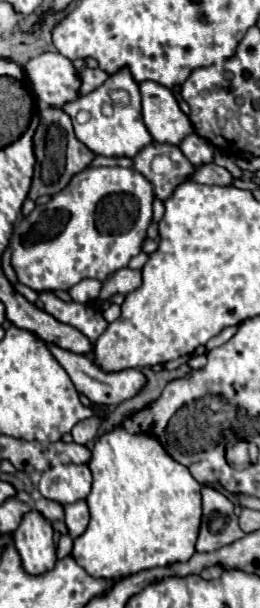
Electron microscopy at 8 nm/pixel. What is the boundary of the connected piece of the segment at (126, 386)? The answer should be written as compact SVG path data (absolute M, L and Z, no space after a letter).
M48 343L48 349L52 351L54 359L64 367L64 371L70 375L74 387L84 393L92 403L100 403L100 405L118 405L122 401L128 401L132 399L134 395L138 395L144 385L146 385L146 377L142 371L136 371L136 369L124 369L124 371L118 371L118 373L106 373L102 371L100 367L94 365L92 357L86 357L86 355L76 355L72 351L64 351L62 347L56 347L54 343Z

